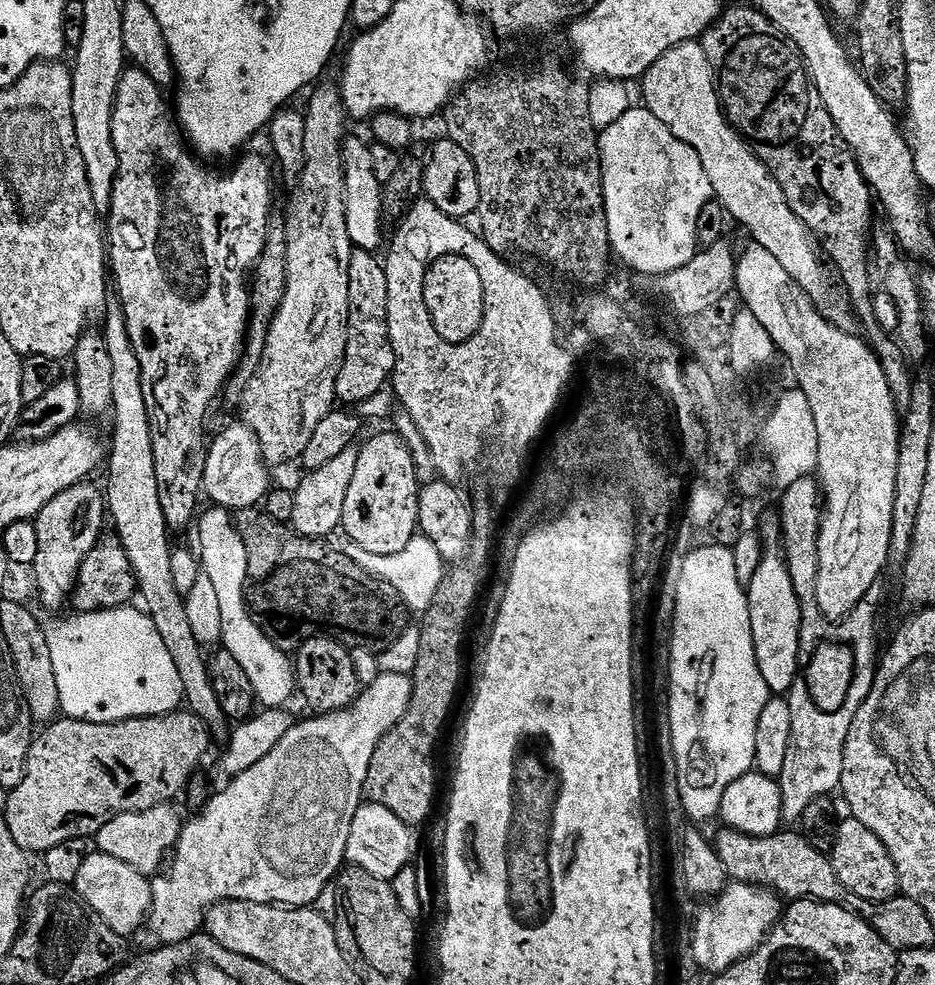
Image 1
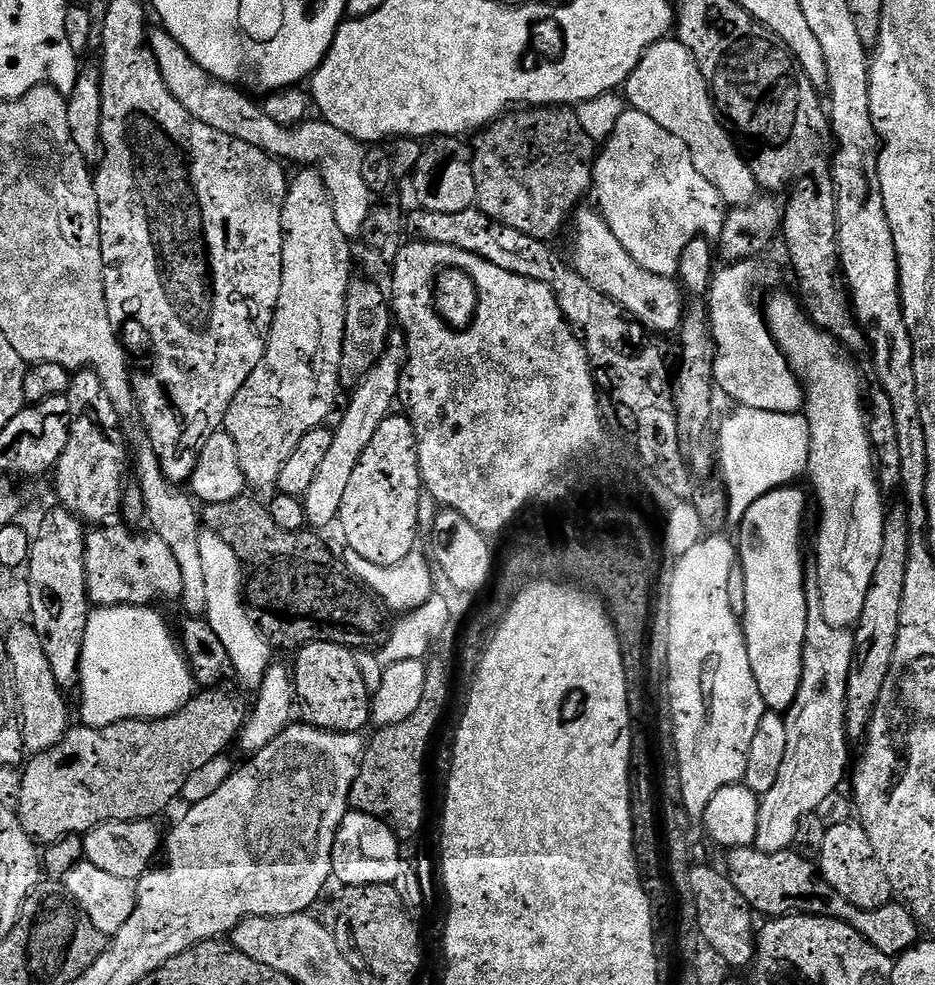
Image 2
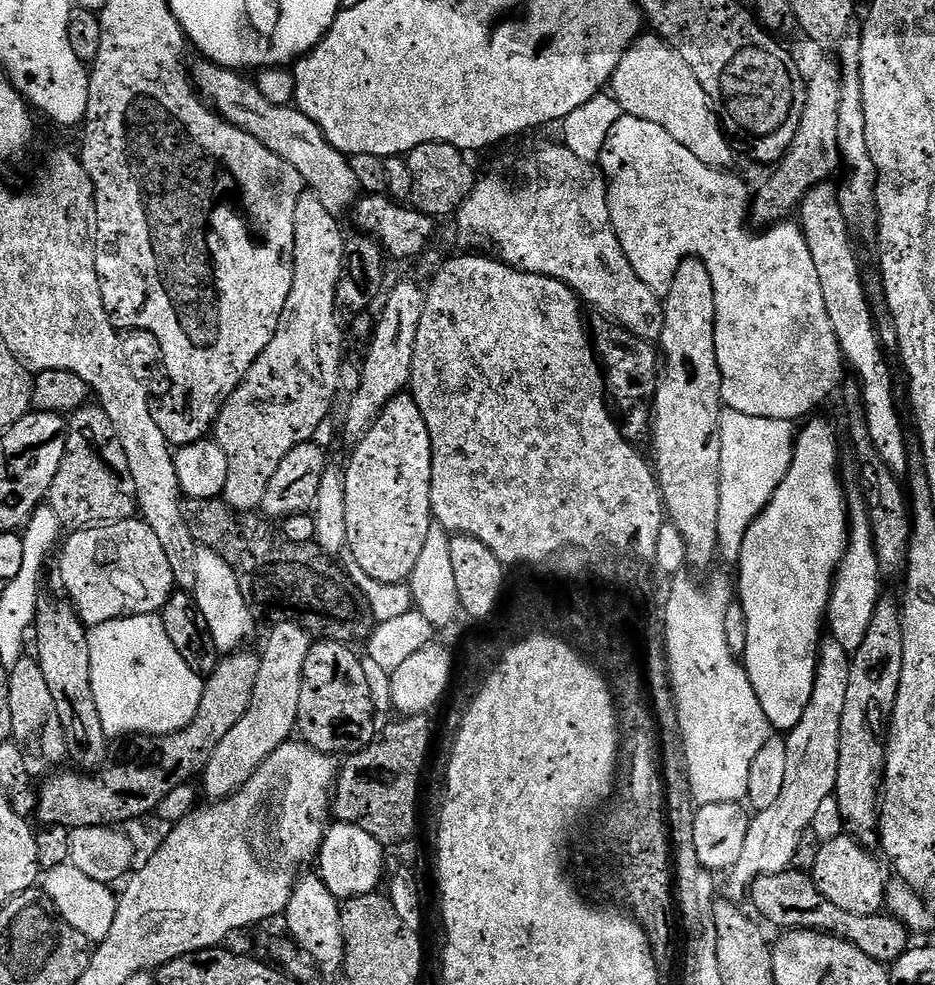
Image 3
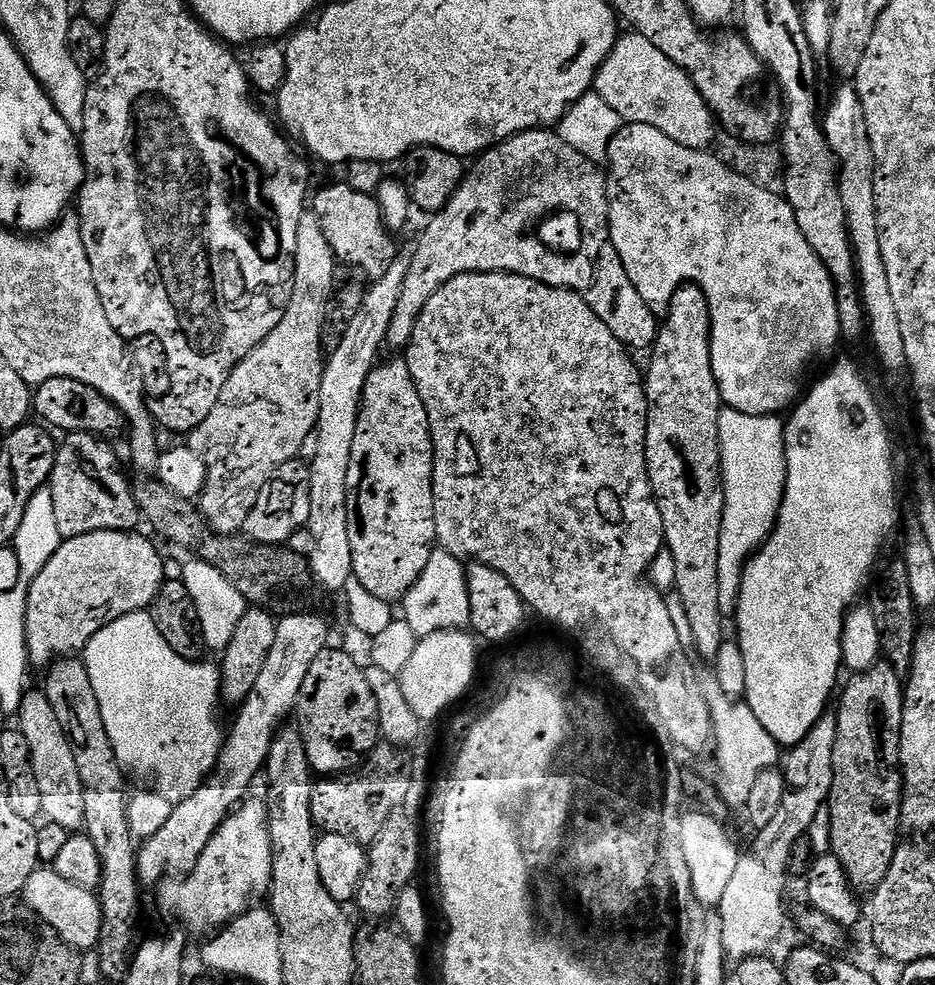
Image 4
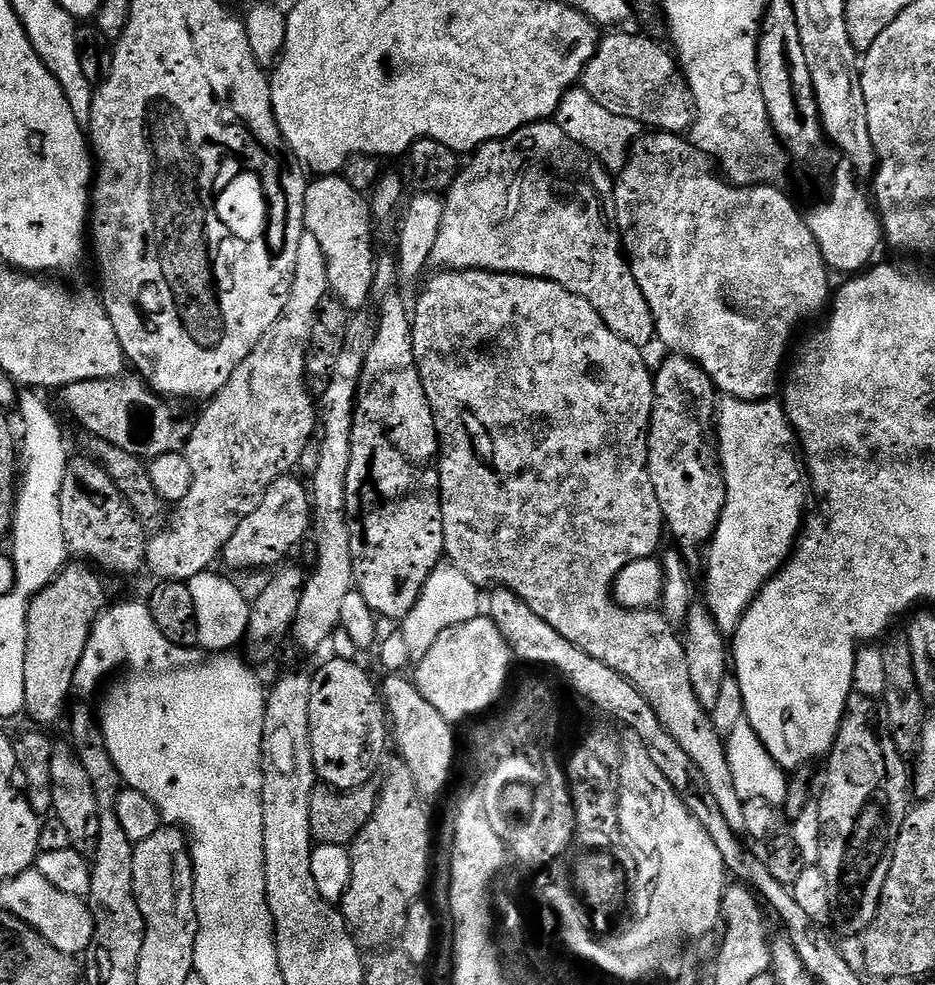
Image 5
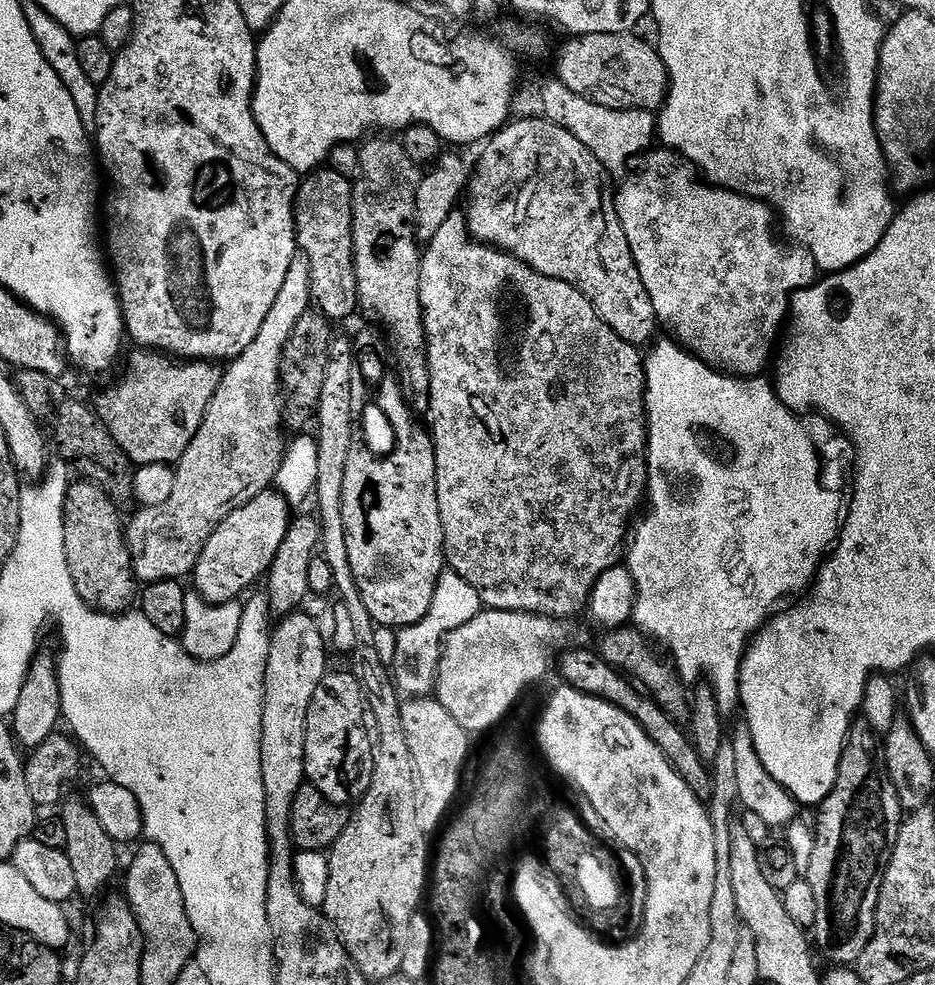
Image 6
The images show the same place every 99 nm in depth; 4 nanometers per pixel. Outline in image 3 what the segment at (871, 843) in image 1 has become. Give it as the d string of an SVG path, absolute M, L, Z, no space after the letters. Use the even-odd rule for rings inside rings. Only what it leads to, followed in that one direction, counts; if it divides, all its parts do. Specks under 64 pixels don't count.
M841 834L833 840L825 839L818 850L818 862L810 870L812 880L822 890L834 906L841 907L850 914L862 914L863 916L877 915L885 907L884 895L888 889L890 879L885 865L871 856L869 849L859 840ZM884 868L885 872L884 873Z

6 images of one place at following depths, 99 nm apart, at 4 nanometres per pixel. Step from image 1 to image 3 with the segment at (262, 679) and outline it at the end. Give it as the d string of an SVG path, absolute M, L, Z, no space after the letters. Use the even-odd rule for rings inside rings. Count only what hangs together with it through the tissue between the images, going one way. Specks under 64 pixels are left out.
M198 547L198 582L194 595L202 618L206 618L206 626L210 626L210 634L214 634L214 642L221 654L243 649L247 645L244 643L248 635L256 628L257 617L253 609L248 607L234 570L213 548Z

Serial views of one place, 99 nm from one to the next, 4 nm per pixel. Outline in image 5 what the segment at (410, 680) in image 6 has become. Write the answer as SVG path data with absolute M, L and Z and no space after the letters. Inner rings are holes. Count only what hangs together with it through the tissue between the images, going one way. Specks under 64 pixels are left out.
M451 562L441 564L431 572L423 586L422 594L410 614L404 617L398 630L406 638L409 661L419 662L426 656L426 650L438 640L438 634L450 626L473 620L482 610L482 598L478 596L479 587L462 570Z

